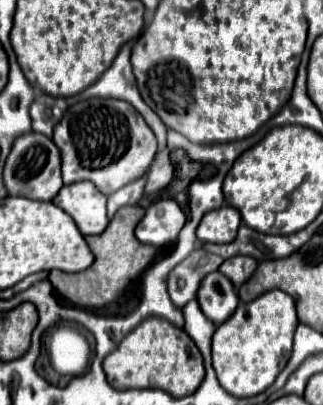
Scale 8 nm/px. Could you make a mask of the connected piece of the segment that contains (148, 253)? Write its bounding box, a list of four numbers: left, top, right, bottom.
[49,207,155,307]

